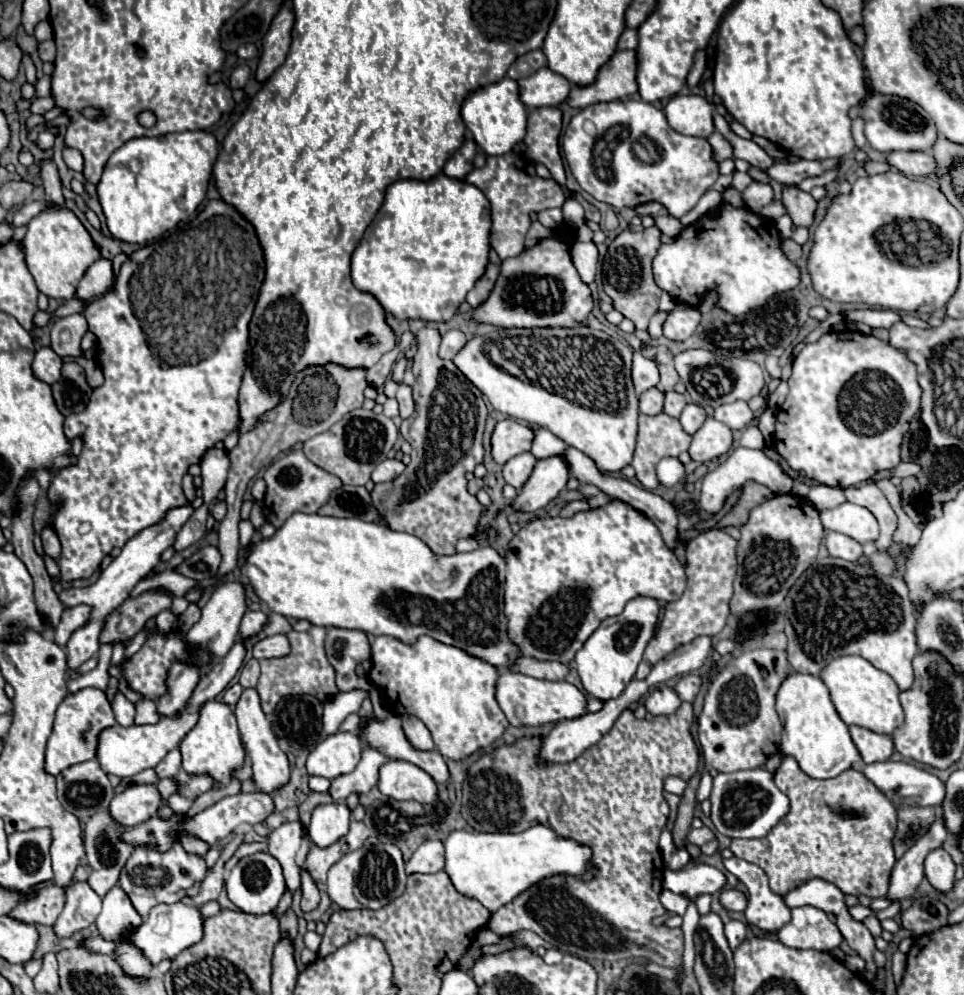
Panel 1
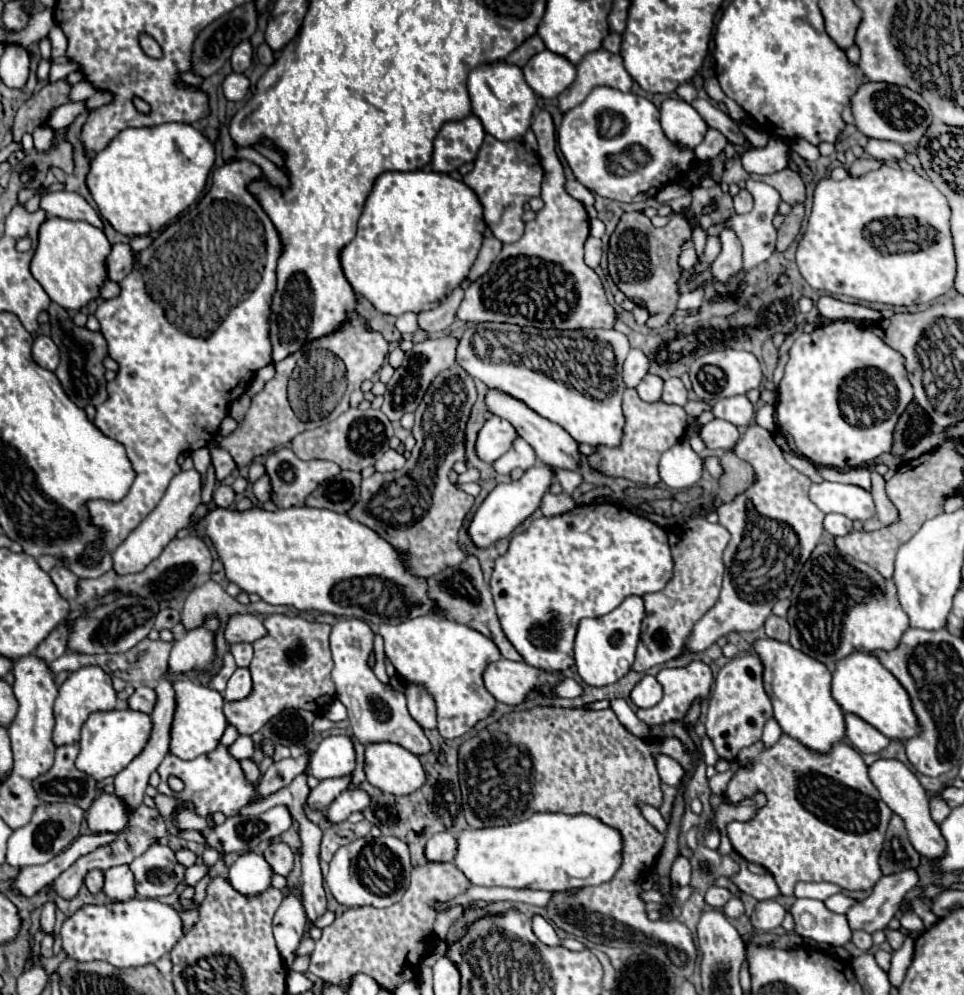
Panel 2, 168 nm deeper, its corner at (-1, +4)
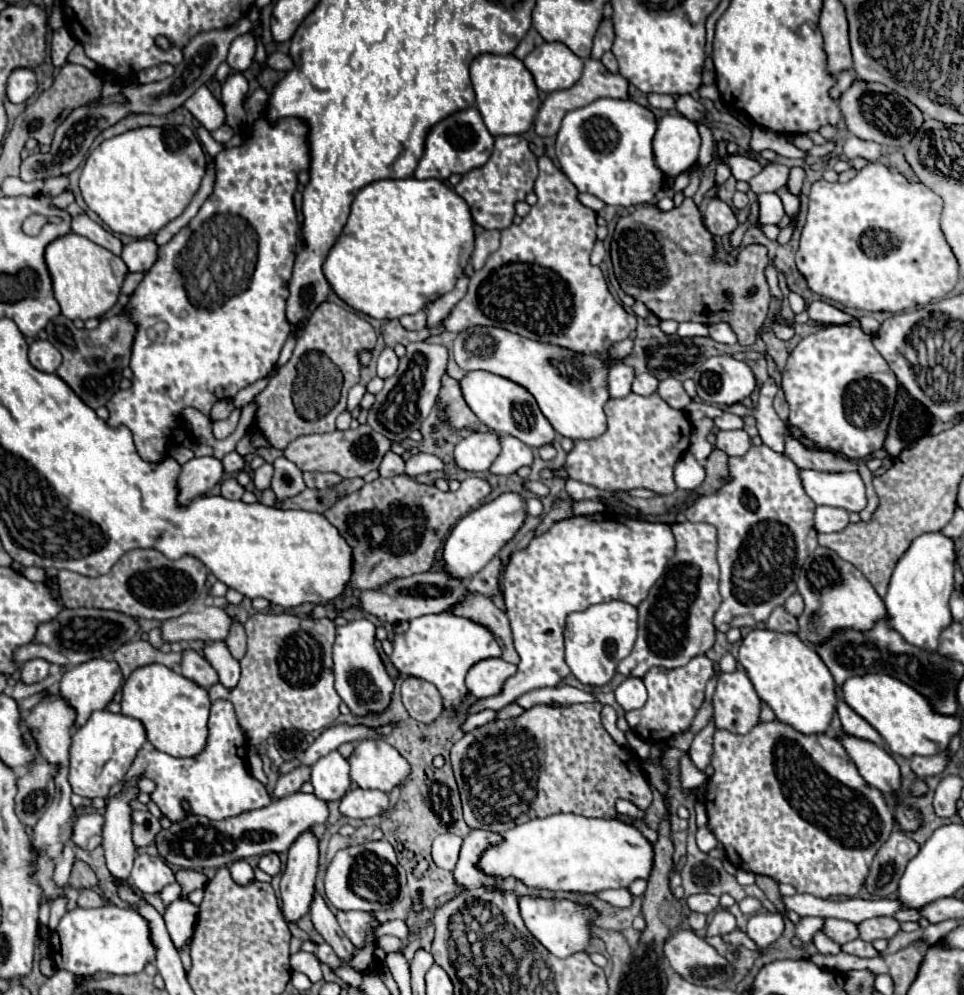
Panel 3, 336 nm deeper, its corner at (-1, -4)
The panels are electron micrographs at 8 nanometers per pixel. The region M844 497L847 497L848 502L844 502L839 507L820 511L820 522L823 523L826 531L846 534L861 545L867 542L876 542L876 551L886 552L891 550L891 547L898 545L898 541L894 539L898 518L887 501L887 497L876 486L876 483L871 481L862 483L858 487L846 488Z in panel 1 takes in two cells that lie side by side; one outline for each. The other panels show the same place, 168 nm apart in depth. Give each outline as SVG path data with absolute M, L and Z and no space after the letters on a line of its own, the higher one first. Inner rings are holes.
M871 481L862 483L858 487L846 488L844 497L847 497L849 502L867 508L877 519L880 536L876 540L876 551L886 552L898 545L898 541L894 539L898 518L887 501L887 497L876 486L876 483Z
M849 501L839 507L820 511L819 516L826 531L846 534L861 545L876 542L880 536L875 516L867 508Z

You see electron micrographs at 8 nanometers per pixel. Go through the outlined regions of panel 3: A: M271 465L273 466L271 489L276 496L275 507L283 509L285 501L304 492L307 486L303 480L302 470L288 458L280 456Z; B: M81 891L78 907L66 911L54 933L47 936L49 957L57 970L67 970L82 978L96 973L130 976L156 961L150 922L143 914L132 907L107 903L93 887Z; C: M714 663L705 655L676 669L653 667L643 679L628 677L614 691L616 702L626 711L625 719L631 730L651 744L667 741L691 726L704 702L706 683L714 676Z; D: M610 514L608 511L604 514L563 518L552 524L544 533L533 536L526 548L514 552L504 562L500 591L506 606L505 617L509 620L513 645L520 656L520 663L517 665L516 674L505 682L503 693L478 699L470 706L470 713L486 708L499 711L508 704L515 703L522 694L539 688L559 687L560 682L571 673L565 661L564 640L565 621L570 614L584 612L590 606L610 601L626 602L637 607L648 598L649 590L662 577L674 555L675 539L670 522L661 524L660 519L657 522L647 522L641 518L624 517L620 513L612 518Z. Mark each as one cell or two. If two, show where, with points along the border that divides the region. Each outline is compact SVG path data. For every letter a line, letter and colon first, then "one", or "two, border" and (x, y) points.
A: one
B: two, border (106, 902), (97, 907), (78, 907)
C: two, border (643, 679), (642, 681), (647, 692), (646, 701), (641, 707), (626, 712)
D: one

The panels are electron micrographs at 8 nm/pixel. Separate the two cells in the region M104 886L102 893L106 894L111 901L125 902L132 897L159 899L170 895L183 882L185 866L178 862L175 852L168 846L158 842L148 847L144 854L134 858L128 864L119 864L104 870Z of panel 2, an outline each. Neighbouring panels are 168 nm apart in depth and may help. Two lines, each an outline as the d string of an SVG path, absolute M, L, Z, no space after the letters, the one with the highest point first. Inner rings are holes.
M158 842L148 847L144 854L134 858L129 864L130 870L135 878L135 889L137 897L159 899L166 895L170 895L177 889L177 886L183 882L185 877L185 866L178 862L175 852L168 846L164 846Z
M119 864L104 870L104 886L102 893L111 901L125 902L137 897L135 878L128 864Z

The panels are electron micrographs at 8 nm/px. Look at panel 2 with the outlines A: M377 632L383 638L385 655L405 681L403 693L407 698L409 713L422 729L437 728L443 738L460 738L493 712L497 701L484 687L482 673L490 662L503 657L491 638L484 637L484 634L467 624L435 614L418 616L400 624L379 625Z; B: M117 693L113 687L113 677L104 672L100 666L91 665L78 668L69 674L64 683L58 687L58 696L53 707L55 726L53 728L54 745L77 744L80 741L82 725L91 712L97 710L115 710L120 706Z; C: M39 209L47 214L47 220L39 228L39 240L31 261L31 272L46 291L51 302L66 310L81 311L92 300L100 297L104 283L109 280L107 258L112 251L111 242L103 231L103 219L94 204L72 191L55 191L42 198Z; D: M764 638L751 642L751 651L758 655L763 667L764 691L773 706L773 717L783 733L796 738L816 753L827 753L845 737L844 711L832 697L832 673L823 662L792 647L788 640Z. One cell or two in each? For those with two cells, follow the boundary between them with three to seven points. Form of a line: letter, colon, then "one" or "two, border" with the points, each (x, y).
A: two, border (405, 681), (420, 684), (432, 697), (436, 706), (437, 727)
B: one
C: two, border (47, 217), (56, 216), (72, 220), (83, 220), (102, 230)
D: one

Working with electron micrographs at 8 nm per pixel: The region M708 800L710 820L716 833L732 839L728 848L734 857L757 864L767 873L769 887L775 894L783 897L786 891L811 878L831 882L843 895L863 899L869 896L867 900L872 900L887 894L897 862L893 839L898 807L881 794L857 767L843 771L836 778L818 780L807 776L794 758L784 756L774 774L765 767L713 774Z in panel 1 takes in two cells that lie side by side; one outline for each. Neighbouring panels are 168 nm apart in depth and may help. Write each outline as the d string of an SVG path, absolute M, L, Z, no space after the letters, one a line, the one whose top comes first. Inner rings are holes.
M784 756L774 773L775 785L787 795L791 811L767 836L759 839L735 838L728 846L734 857L757 864L767 873L769 887L783 897L802 881L821 878L837 886L843 895L867 900L882 898L889 890L891 873L897 862L894 850L898 807L857 767L836 778L813 779L791 756Z
M765 767L713 774L709 795L710 820L716 833L731 839L759 839L767 836L779 824L780 819L791 811L791 803L775 785L774 774Z

